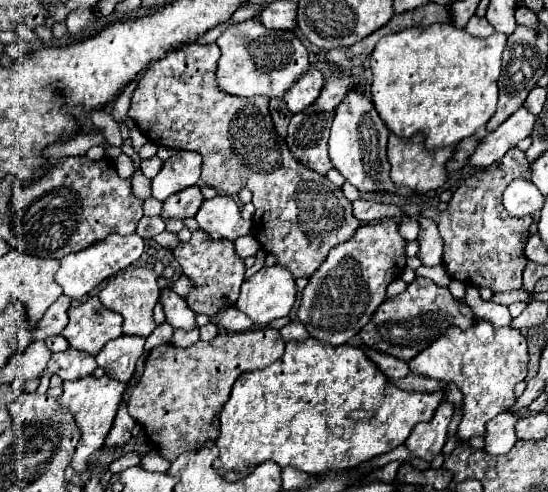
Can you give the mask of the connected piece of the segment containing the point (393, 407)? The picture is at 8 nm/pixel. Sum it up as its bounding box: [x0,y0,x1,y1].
[213,339,443,475]

